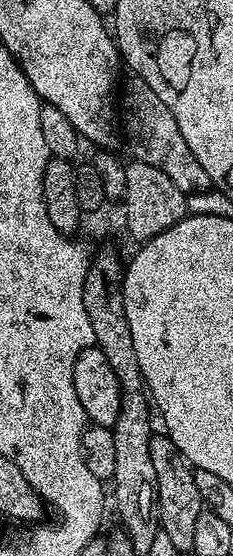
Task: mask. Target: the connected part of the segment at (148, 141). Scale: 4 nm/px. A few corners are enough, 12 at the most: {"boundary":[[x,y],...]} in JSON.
{"boundary":[[129,74],[118,95],[135,158],[190,196],[212,187],[174,113]]}

